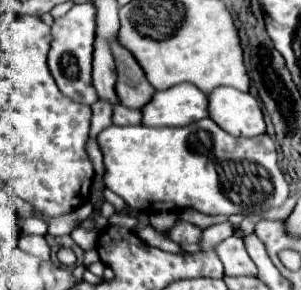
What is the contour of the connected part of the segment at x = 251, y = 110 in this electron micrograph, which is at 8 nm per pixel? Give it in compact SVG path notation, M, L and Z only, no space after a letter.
M218 86L208 94L208 116L232 136L258 136L266 132L258 100L230 86Z

